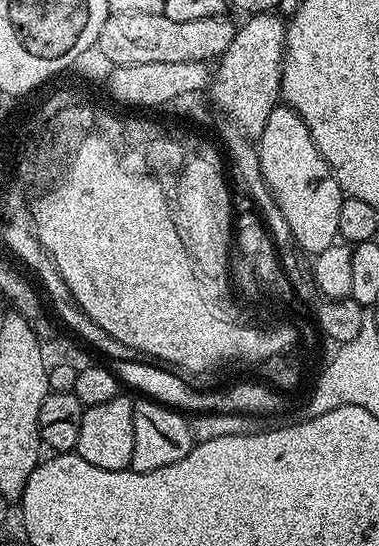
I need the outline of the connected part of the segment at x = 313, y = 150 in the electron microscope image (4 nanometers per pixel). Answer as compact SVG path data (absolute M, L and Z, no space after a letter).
M279 105L268 113L264 133L257 136L262 178L274 195L280 213L292 229L296 247L307 251L310 257L324 253L328 245L339 242L340 205L344 198L342 186L336 181L334 170L324 161L320 149L308 133L308 125L291 107Z

